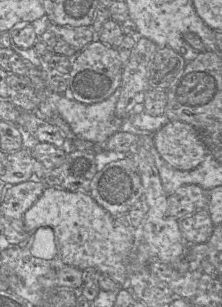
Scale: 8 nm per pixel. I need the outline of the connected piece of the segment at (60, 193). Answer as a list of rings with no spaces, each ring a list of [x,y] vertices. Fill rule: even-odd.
[[[46,186],[36,203],[26,211],[24,225],[29,236],[40,227],[53,230],[57,254],[52,261],[83,271],[98,270],[108,274],[120,287],[130,290],[130,254],[135,236],[89,193]]]

